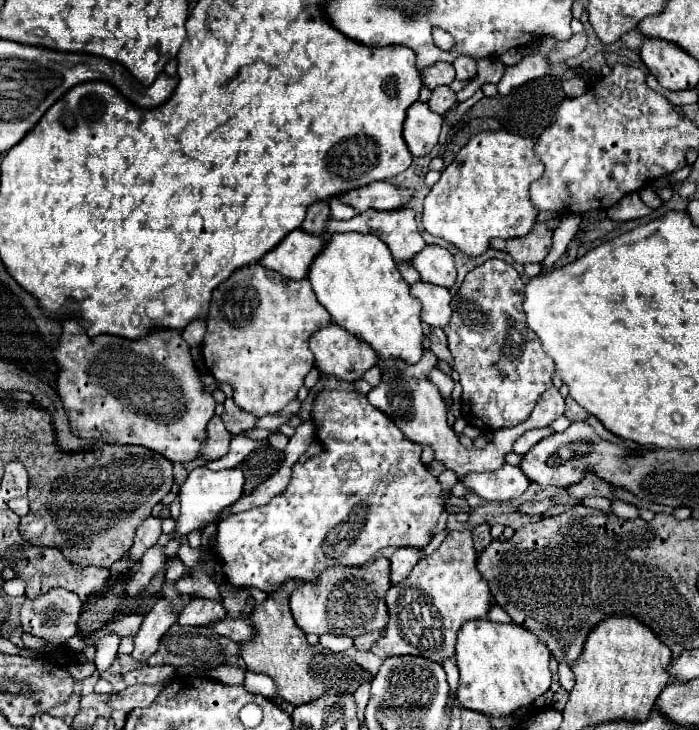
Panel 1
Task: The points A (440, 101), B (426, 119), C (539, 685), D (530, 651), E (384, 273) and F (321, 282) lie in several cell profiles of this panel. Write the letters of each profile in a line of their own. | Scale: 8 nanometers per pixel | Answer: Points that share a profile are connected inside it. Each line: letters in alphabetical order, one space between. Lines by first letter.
A
B
C D
E F

